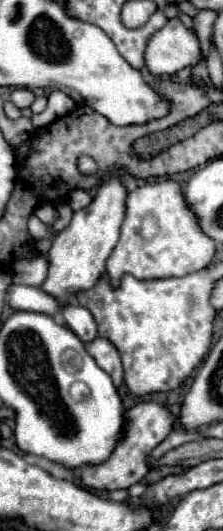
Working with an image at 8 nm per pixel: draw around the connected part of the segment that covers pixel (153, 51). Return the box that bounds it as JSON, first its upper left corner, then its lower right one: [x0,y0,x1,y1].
[144,19,200,75]

